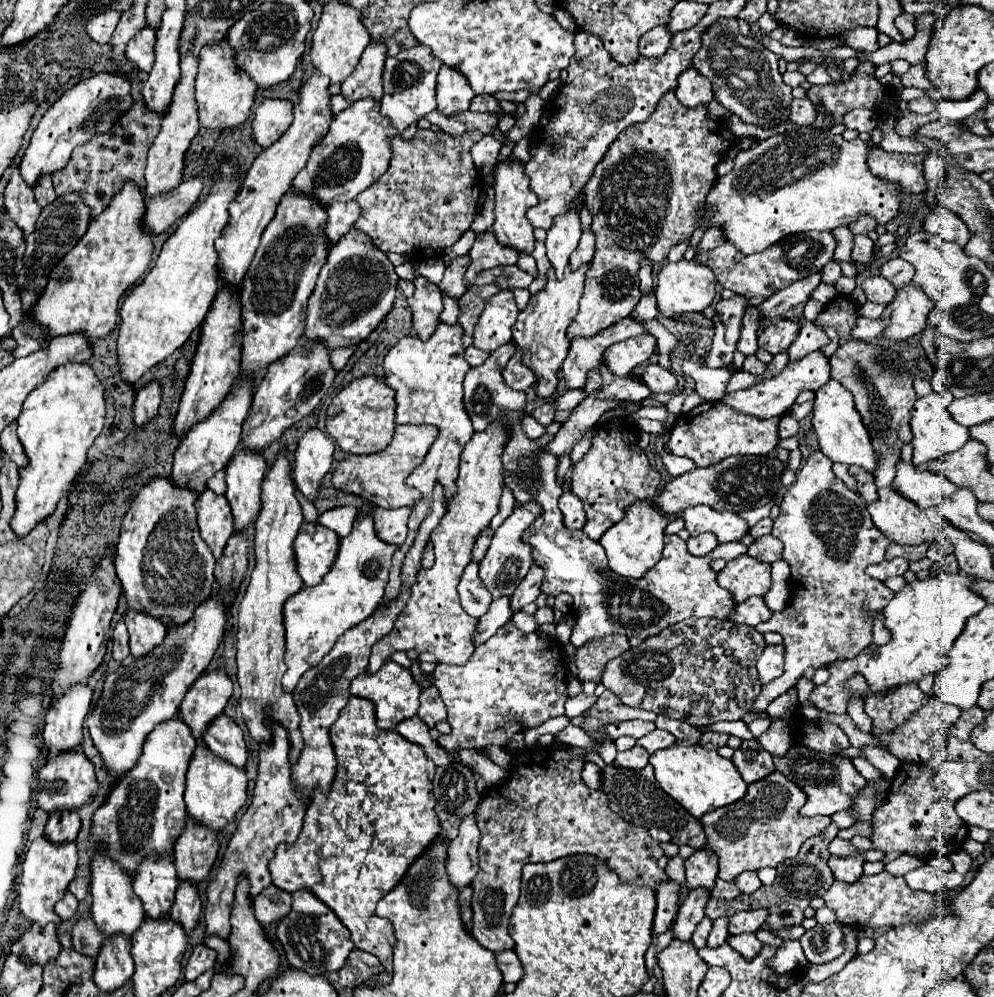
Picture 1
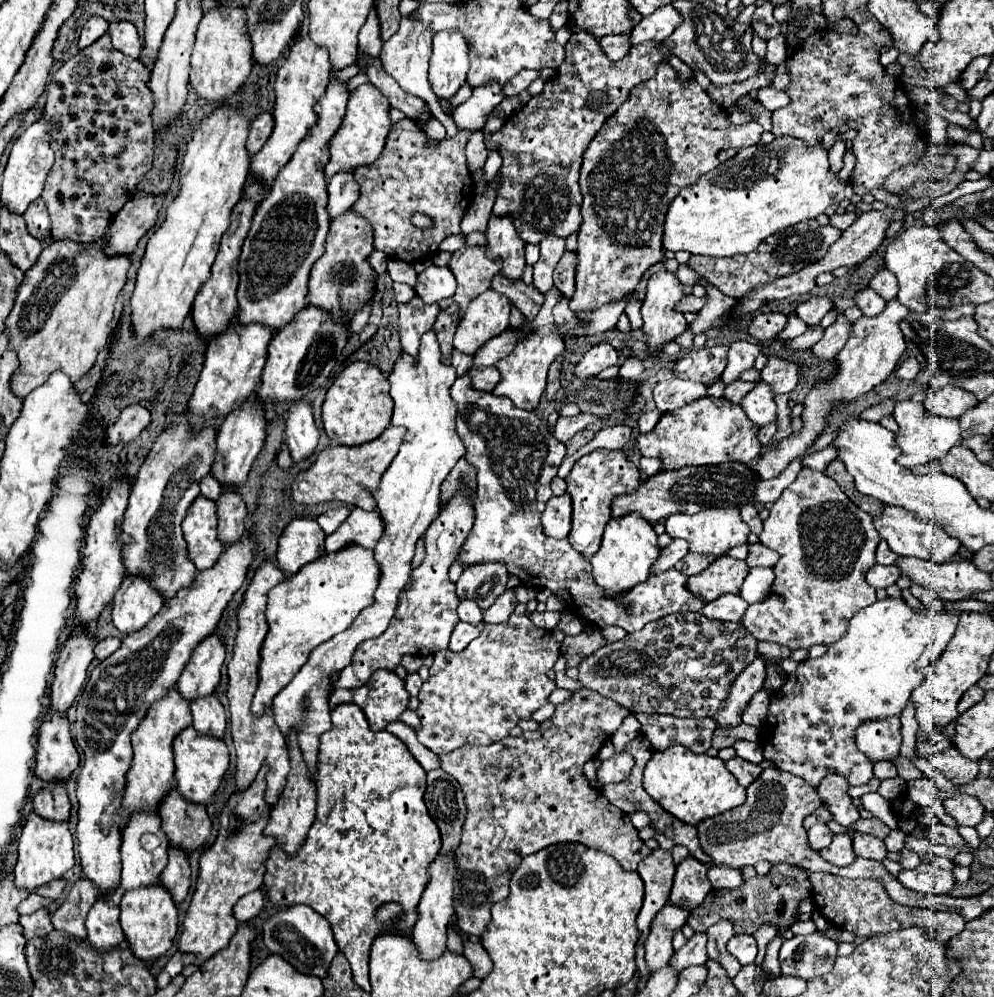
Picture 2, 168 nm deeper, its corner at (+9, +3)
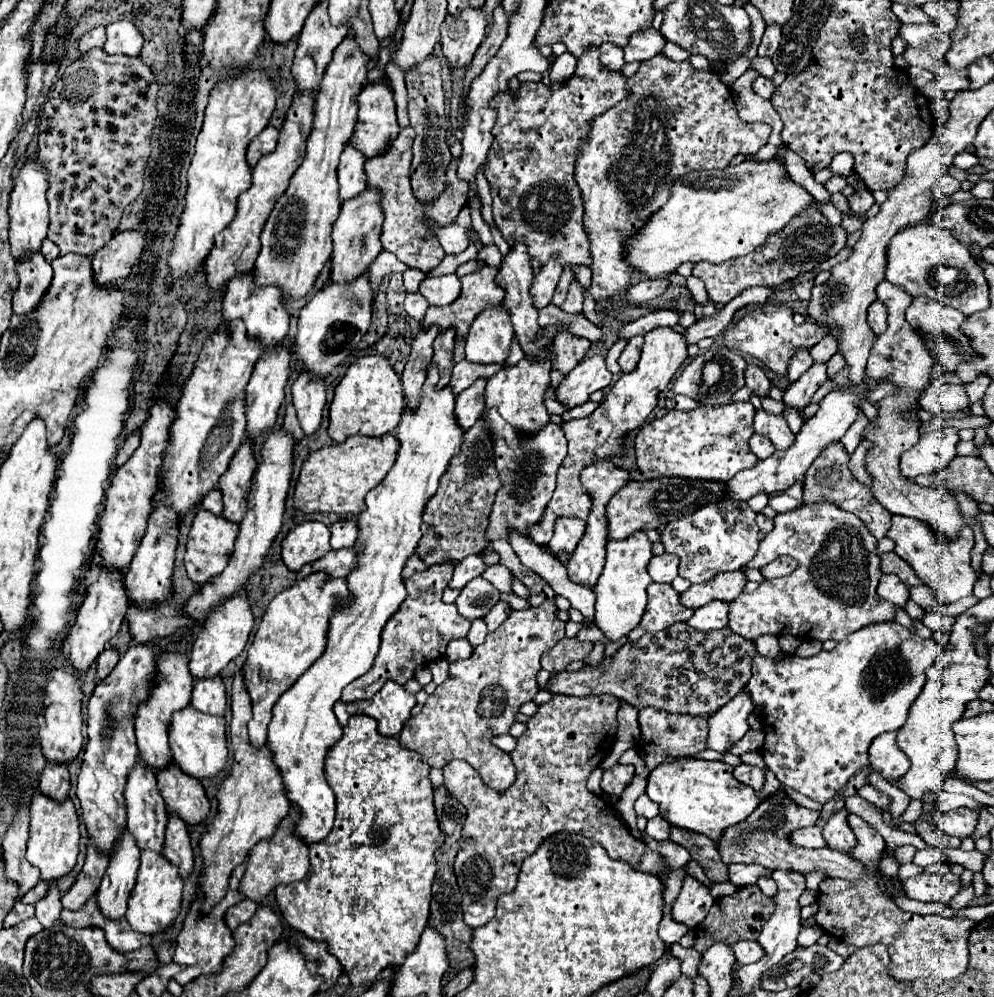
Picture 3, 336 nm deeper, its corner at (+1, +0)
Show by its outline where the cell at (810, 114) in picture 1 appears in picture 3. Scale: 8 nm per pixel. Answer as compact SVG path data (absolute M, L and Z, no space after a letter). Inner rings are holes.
M760 76L760 78L754 82L754 92L758 92L762 98L768 98L768 100L770 100L770 96L774 94L774 90L776 90L776 86L774 86L774 82L772 82L770 78Z

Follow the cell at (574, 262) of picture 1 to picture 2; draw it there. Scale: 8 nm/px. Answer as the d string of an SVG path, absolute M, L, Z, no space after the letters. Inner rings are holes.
M566 253L554 269L554 287L568 299L574 295L574 269L576 253Z

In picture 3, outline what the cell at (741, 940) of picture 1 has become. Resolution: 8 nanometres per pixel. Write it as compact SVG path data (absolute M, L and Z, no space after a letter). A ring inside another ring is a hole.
M744 940L744 942L736 942L732 946L734 954L736 954L736 960L738 964L752 964L752 962L758 962L762 956L764 956L764 950L760 948L758 942L754 940Z

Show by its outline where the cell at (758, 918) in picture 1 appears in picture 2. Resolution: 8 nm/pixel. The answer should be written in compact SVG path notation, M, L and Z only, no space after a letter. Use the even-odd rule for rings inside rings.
M720 921L720 923L712 925L706 931L706 935L708 935L708 957L722 965L728 979L734 979L736 973L740 971L740 963L726 951L726 941L734 937L732 921Z

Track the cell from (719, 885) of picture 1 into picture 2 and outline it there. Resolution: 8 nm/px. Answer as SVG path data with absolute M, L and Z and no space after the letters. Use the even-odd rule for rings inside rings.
M710 867L708 869L708 879L716 889L740 887L742 881L744 881L740 869L730 869L730 867Z

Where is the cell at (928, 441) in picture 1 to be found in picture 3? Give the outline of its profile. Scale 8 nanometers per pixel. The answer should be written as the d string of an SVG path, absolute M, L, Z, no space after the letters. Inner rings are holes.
M940 428L936 432L922 434L920 440L902 454L900 472L914 480L918 474L932 474L942 470L956 456L958 428Z

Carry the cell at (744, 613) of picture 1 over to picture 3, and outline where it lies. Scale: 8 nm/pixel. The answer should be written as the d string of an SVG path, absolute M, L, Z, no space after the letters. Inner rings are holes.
M720 600L712 604L704 604L704 608L694 610L688 624L702 632L726 628L728 626L728 604L720 604Z

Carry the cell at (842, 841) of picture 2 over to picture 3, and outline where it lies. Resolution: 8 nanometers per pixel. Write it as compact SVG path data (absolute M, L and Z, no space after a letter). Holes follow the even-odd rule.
M848 810L836 812L824 826L824 840L828 848L842 852L842 854L852 854L852 848L856 848L856 838L848 826Z

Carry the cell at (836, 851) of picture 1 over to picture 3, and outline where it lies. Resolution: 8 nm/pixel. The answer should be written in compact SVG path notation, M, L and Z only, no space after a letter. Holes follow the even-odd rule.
M810 826L810 828L796 830L792 834L792 844L806 846L806 848L826 848L826 840L822 836L822 828L820 826Z

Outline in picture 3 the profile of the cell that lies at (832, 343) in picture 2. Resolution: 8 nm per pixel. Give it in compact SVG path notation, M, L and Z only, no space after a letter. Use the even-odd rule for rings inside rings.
M814 362L786 392L784 392L784 404L794 406L794 408L804 408L808 406L812 394L828 380L826 372L826 362Z

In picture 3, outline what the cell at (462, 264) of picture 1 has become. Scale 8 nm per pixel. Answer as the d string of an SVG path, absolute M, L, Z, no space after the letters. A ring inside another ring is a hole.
M446 274L438 278L426 278L420 284L420 294L432 306L452 304L460 296L460 280L456 274Z

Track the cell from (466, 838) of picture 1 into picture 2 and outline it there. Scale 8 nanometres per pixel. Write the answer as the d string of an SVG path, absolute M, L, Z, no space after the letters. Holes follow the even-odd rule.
M436 857L436 861L430 865L430 883L420 899L418 913L420 919L412 927L412 943L416 945L418 957L422 961L432 961L444 955L446 951L446 931L448 931L448 921L454 915L452 909L452 875L456 871L456 857Z

